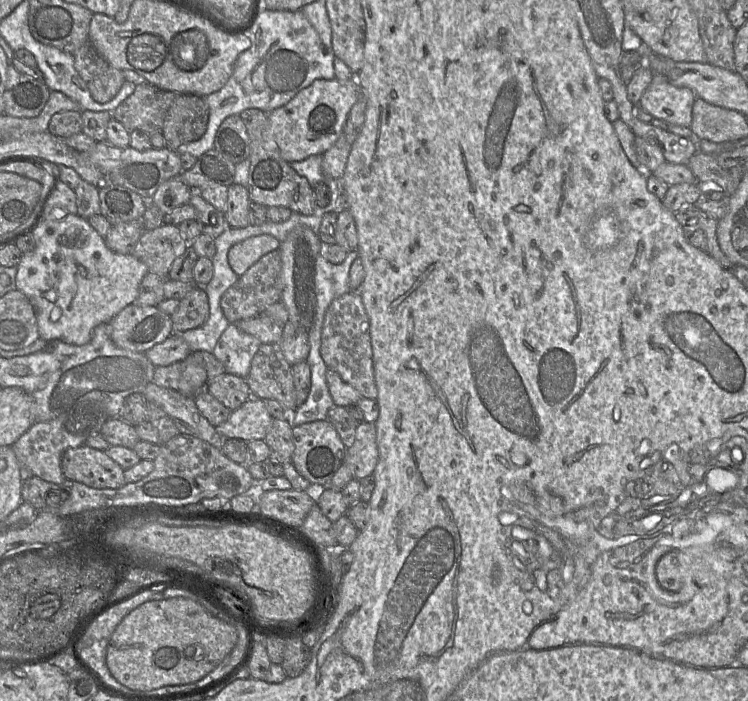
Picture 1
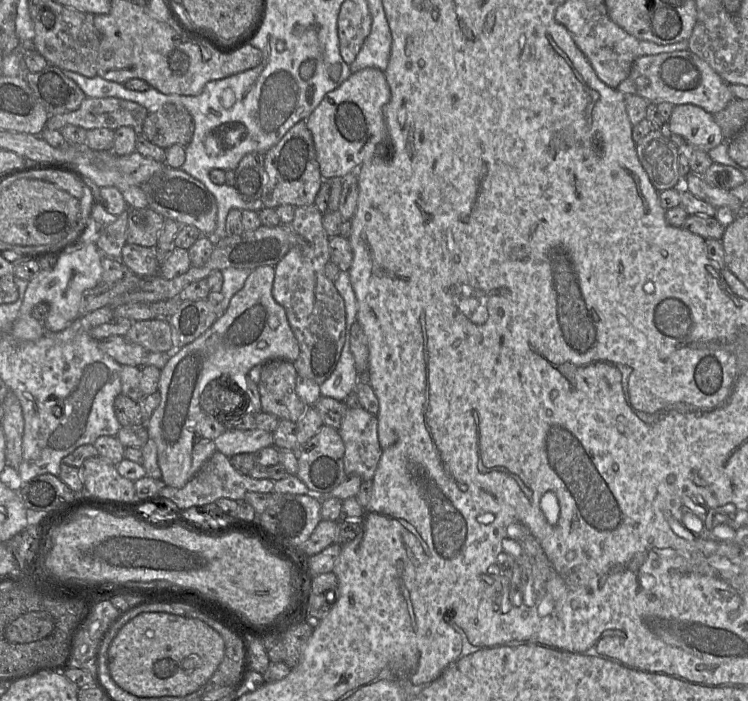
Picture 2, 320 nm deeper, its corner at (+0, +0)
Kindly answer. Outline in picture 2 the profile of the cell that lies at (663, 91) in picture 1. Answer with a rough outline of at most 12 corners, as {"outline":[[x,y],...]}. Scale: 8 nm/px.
{"outline":[[696,105],[674,106],[667,124],[690,149],[724,142],[713,115]]}

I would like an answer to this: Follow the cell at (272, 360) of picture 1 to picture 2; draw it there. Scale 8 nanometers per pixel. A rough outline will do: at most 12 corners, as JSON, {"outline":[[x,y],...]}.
{"outline":[[293,362],[262,364],[262,411],[299,421],[308,406],[296,391]]}

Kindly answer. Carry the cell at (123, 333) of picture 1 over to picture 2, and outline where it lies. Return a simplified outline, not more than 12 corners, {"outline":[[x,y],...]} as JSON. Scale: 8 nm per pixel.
{"outline":[[123,336],[97,341],[121,366],[142,367],[147,351]]}

